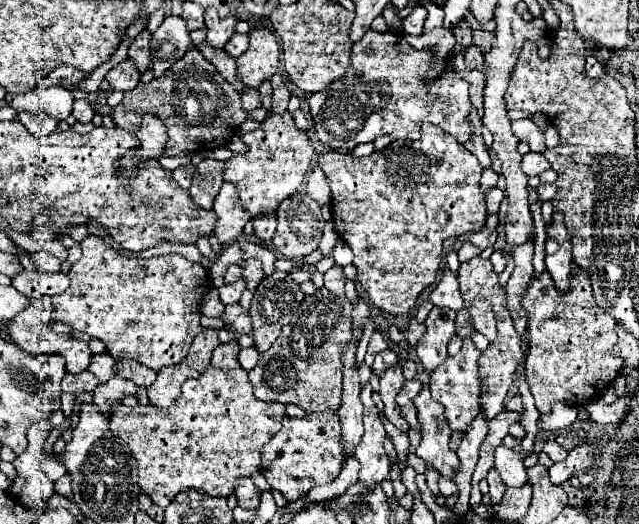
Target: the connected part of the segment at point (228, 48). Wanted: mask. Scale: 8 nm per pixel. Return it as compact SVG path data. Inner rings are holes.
M234 33L230 41L224 45L224 51L234 59L240 57L246 49L248 49L248 35L240 35L240 33Z

